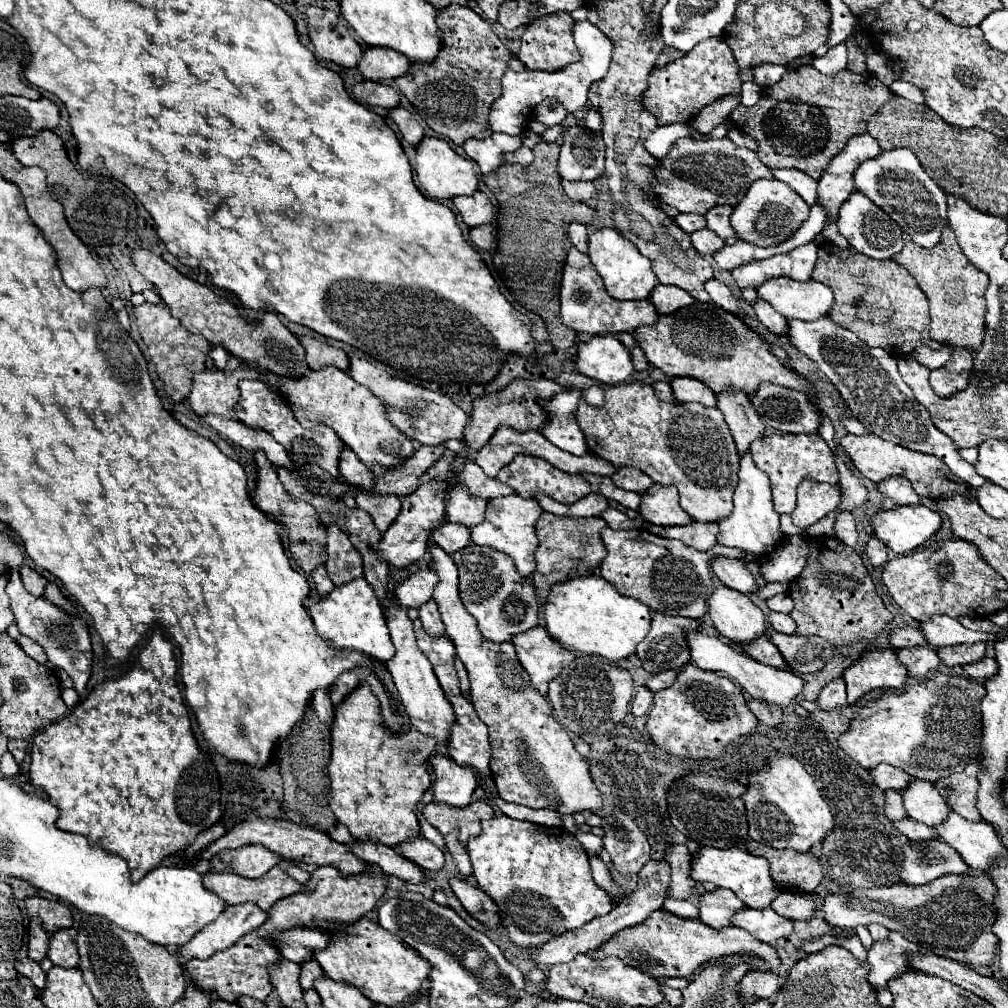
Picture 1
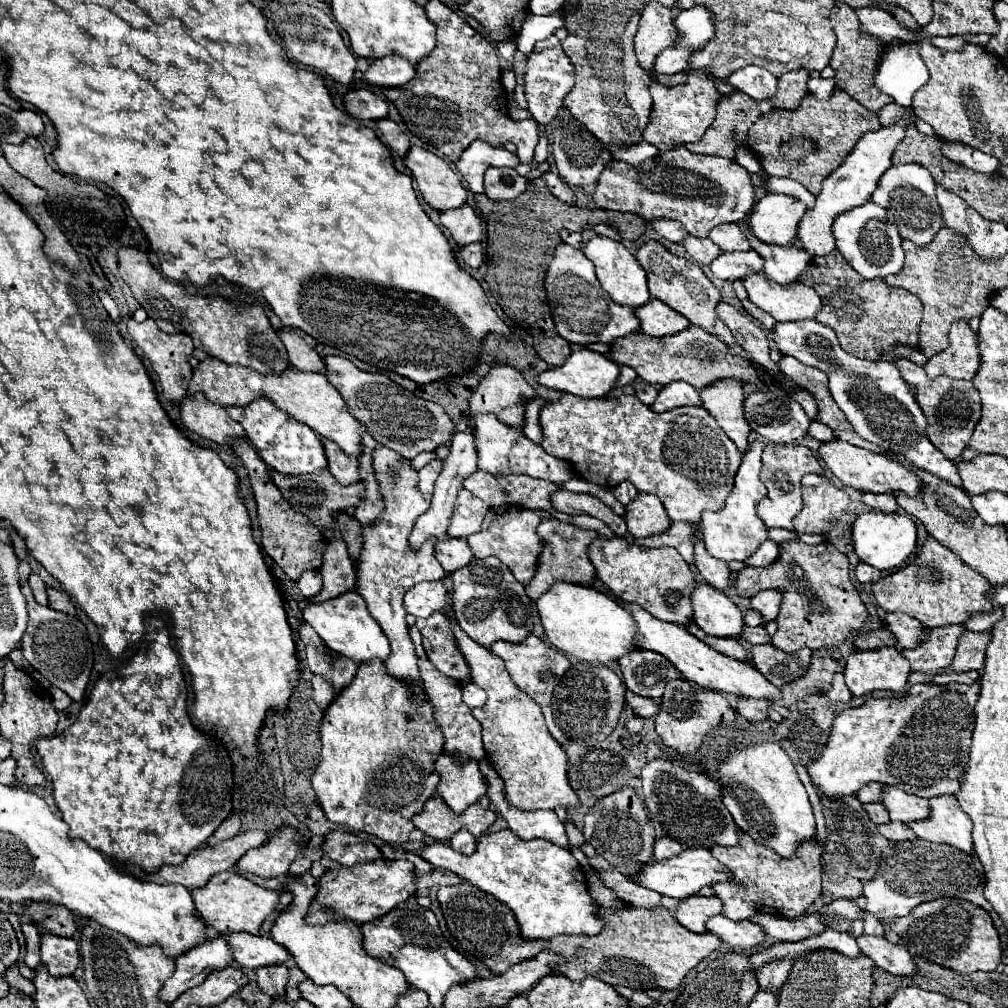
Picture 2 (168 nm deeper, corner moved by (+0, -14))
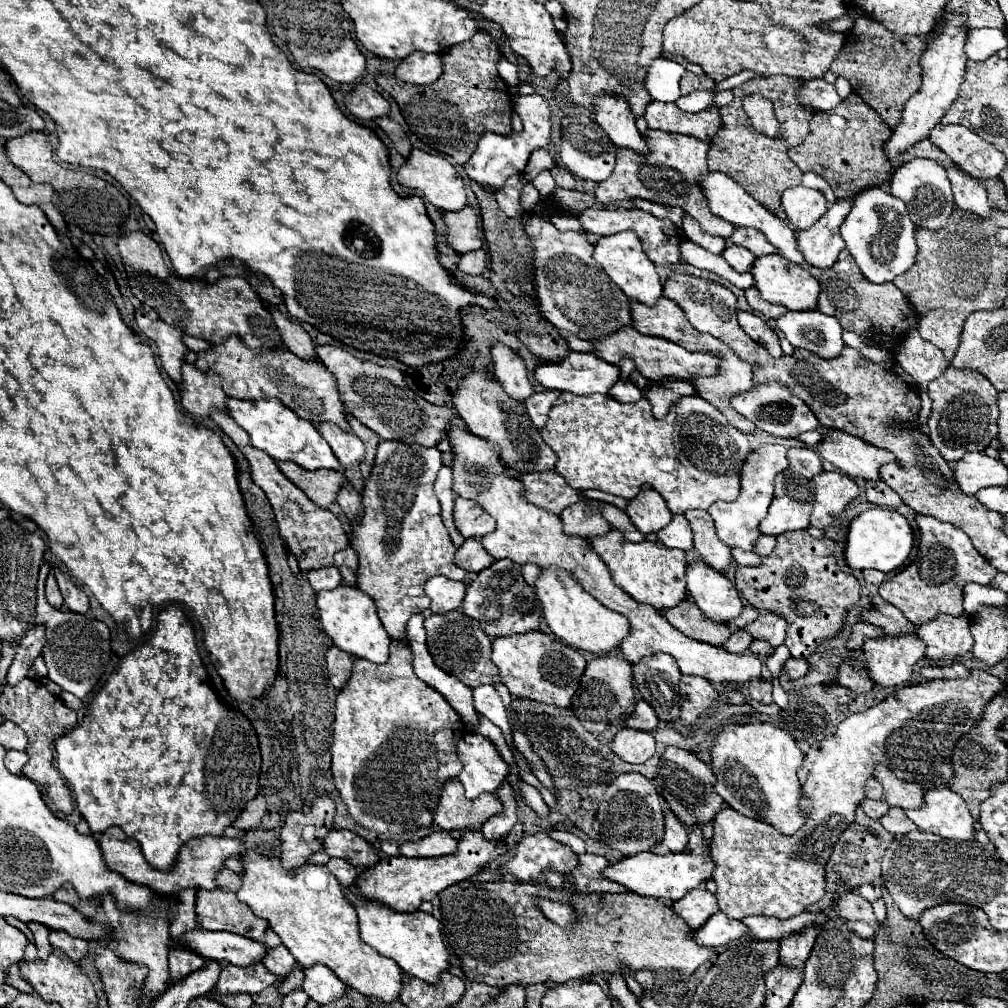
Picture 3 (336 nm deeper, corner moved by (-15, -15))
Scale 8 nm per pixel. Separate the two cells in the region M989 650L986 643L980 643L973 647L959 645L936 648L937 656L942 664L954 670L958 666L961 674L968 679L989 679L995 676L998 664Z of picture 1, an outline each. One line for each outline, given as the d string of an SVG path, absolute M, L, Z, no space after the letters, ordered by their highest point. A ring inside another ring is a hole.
M980 643L973 647L959 645L936 648L939 661L950 669L953 668L955 670L955 667L958 666L959 671L961 671L964 666L968 666L968 664L975 664L982 660L989 650L990 648L986 643Z
M987 652L986 656L982 658L979 662L975 664L968 664L960 671L963 676L968 677L968 679L975 678L986 678L989 679L995 676L998 671L998 664L992 653Z

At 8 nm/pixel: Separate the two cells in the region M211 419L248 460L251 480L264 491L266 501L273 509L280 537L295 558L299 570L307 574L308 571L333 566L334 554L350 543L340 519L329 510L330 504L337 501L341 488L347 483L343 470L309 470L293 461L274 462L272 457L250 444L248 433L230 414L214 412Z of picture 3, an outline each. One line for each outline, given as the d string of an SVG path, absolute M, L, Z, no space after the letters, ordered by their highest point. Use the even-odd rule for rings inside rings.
M214 412L211 419L234 441L233 443L248 460L251 480L264 491L266 501L273 509L280 537L295 558L299 570L307 574L308 571L333 566L334 554L344 550L350 543L340 519L329 509L317 507L299 487L285 478L272 457L250 444L248 433L232 419L230 414Z
M277 461L277 466L285 478L290 479L296 487L321 509L329 509L337 501L344 484L347 483L343 470L309 470L293 461Z

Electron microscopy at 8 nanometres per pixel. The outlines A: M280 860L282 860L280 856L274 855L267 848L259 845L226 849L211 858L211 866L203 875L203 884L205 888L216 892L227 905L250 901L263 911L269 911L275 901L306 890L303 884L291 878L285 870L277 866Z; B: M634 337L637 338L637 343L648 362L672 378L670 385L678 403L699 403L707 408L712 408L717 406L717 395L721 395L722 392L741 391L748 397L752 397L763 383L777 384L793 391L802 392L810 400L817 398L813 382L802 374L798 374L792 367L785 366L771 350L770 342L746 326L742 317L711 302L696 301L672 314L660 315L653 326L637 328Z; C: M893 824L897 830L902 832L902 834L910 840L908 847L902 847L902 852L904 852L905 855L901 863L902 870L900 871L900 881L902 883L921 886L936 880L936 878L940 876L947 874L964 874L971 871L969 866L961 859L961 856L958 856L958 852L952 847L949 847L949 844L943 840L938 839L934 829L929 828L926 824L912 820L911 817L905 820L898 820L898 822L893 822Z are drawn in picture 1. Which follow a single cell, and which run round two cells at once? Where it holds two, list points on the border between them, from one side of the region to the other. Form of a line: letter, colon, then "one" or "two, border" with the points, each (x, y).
A: two, border (276, 865), (273, 865), (259, 877), (245, 877), (231, 871), (208, 871)
B: two, border (672, 379), (679, 376), (694, 377), (702, 381), (716, 395)
C: two, border (937, 839), (920, 842), (910, 841)

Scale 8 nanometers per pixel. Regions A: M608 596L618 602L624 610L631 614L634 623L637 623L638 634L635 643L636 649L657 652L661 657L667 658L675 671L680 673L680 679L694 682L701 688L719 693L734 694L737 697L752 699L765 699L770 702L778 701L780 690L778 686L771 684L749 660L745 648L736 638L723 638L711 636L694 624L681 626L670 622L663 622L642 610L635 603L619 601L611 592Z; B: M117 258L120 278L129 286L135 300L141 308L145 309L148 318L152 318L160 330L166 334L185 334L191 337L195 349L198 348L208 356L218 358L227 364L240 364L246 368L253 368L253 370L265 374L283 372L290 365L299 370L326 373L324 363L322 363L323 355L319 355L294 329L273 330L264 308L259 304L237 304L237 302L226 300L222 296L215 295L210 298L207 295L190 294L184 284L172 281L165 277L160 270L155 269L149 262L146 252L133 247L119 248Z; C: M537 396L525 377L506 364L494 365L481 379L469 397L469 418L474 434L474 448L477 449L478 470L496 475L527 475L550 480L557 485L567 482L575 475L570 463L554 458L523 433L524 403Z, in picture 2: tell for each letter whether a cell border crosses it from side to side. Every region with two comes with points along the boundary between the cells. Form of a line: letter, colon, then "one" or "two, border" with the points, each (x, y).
A: two, border (683, 627), (718, 651), (736, 659), (748, 660)
B: two, border (276, 331), (275, 333), (284, 347), (290, 364)
C: two, border (471, 418), (478, 412), (493, 413), (505, 423), (521, 429)

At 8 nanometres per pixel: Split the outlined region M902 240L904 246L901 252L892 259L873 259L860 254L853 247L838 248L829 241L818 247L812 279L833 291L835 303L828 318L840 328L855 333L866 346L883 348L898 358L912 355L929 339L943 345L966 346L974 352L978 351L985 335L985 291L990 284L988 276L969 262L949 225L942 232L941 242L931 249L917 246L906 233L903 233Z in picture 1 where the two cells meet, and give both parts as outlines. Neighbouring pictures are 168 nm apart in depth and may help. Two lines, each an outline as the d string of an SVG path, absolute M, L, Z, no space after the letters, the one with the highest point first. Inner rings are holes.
M949 225L942 232L941 242L931 249L917 246L906 233L903 233L902 240L904 246L892 260L913 276L927 296L930 309L930 340L936 340L943 345L966 346L974 352L978 351L985 335L985 291L990 284L988 276L969 262Z
M826 241L818 247L812 279L833 291L835 303L828 318L855 333L866 346L883 348L902 358L931 339L927 296L913 276L892 259L873 259L853 247L838 248Z

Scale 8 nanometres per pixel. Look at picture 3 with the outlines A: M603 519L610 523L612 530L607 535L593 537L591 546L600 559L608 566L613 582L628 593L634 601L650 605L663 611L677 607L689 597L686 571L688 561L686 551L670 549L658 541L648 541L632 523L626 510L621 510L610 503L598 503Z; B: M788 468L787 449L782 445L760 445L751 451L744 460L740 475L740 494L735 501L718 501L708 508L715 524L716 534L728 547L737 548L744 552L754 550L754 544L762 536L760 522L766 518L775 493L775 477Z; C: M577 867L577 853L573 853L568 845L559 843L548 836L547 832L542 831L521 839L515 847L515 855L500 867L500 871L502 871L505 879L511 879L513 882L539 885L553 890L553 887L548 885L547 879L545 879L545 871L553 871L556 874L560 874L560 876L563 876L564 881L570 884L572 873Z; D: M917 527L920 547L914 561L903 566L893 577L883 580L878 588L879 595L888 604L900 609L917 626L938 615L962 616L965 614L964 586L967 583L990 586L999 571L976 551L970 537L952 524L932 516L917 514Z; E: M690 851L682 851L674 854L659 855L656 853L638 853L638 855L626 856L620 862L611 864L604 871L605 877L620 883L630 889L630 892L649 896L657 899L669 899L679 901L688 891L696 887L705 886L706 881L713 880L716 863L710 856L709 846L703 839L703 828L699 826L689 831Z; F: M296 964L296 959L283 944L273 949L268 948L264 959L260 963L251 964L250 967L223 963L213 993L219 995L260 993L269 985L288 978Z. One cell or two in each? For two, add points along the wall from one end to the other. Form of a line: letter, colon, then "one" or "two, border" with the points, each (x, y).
A: two, border (613, 528), (631, 542), (645, 539)
B: one
C: one
D: one
E: one
F: two, border (260, 962), (270, 970), (279, 979)

